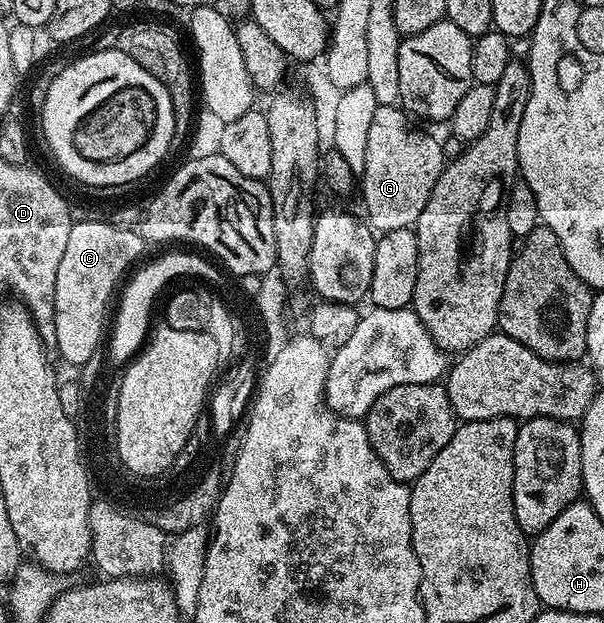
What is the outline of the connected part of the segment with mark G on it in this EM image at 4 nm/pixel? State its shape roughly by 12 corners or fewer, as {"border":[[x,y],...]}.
{"border":[[397,104],[368,127],[360,193],[379,234],[417,225],[448,160]]}

